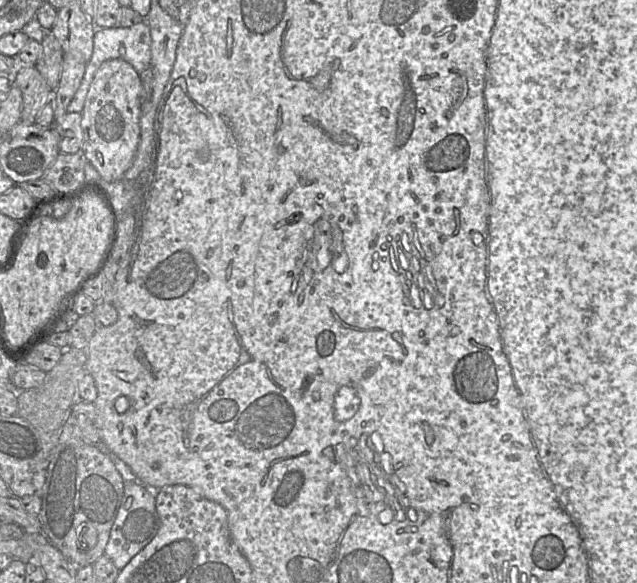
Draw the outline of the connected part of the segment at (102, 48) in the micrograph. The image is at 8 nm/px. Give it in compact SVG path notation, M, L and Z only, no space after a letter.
M145 19L131 27L117 28L97 28L93 38L93 53L86 64L85 73L82 82L76 91L71 102L67 106L67 113L81 113L84 107L85 99L89 86L93 80L95 72L100 65L110 59L122 59L128 62L136 72L141 76L149 67L151 67L151 34L150 28Z

